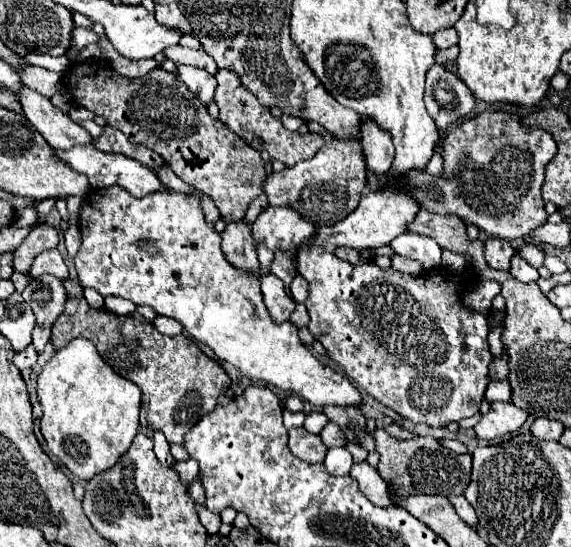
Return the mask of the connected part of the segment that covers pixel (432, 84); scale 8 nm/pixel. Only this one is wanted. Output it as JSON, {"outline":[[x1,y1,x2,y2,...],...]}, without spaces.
{"outline":[[434,63,432,69,428,69,424,101,426,101,428,113,438,125,440,139,436,143,436,151,442,155,444,153,442,141,444,141,446,127,454,121,470,117,474,113,476,101,472,91,458,79,458,75,446,71,438,63]]}

